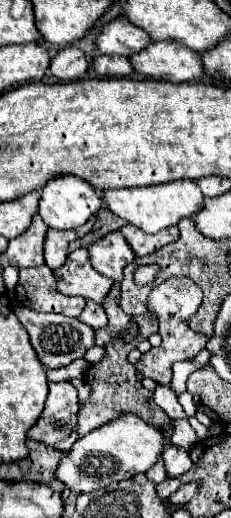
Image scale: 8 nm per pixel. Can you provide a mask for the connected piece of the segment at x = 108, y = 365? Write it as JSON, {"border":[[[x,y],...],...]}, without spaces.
{"border":[[[131,317],[137,325],[139,325],[139,337],[131,343],[125,343],[123,339],[115,339],[115,341],[109,341],[105,345],[105,355],[99,363],[93,363],[89,369],[87,369],[87,375],[85,375],[85,381],[91,385],[93,393],[91,393],[91,399],[87,405],[83,405],[79,409],[79,437],[87,435],[89,431],[93,431],[95,427],[101,427],[105,423],[111,423],[115,419],[119,419],[121,415],[127,415],[127,413],[133,413],[137,417],[141,417],[143,421],[147,423],[171,423],[169,415],[155,405],[153,401],[153,393],[147,391],[141,381],[137,379],[137,371],[131,363],[127,363],[127,353],[137,345],[137,341],[141,339],[147,339],[151,333],[157,333],[159,325],[155,319],[151,317]]]}

